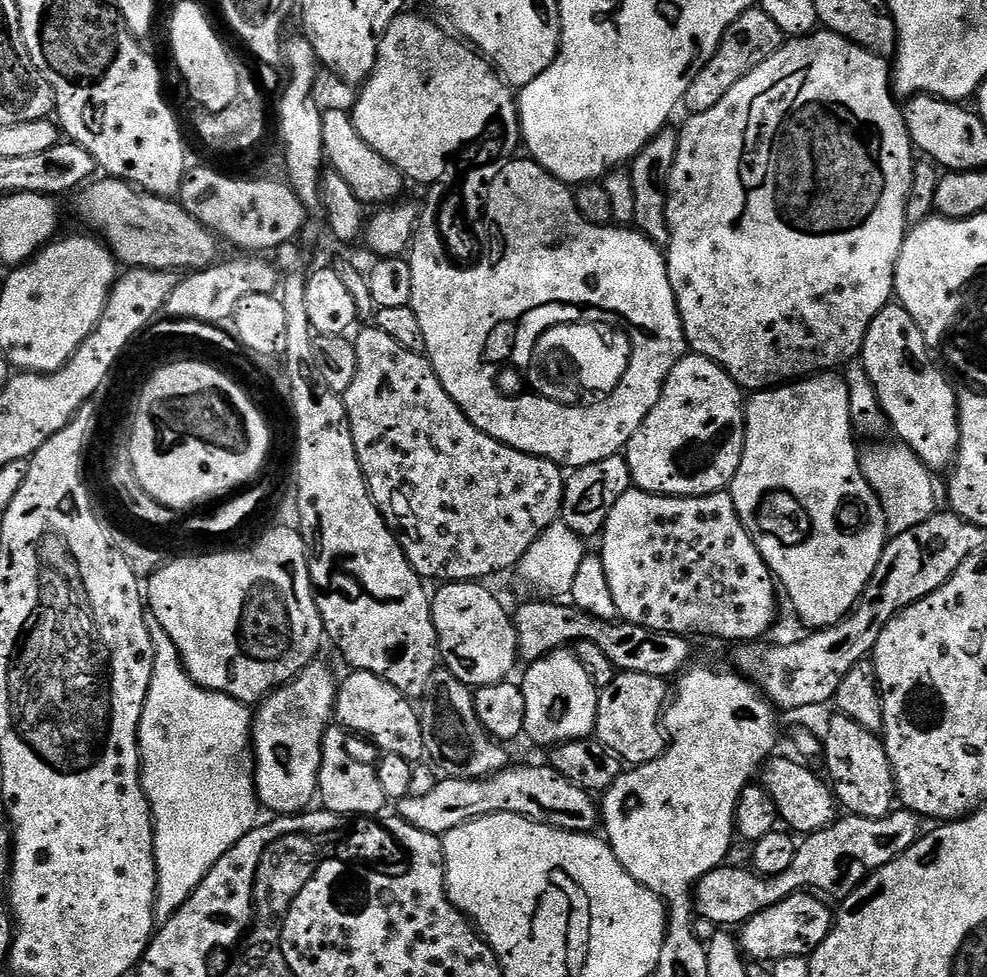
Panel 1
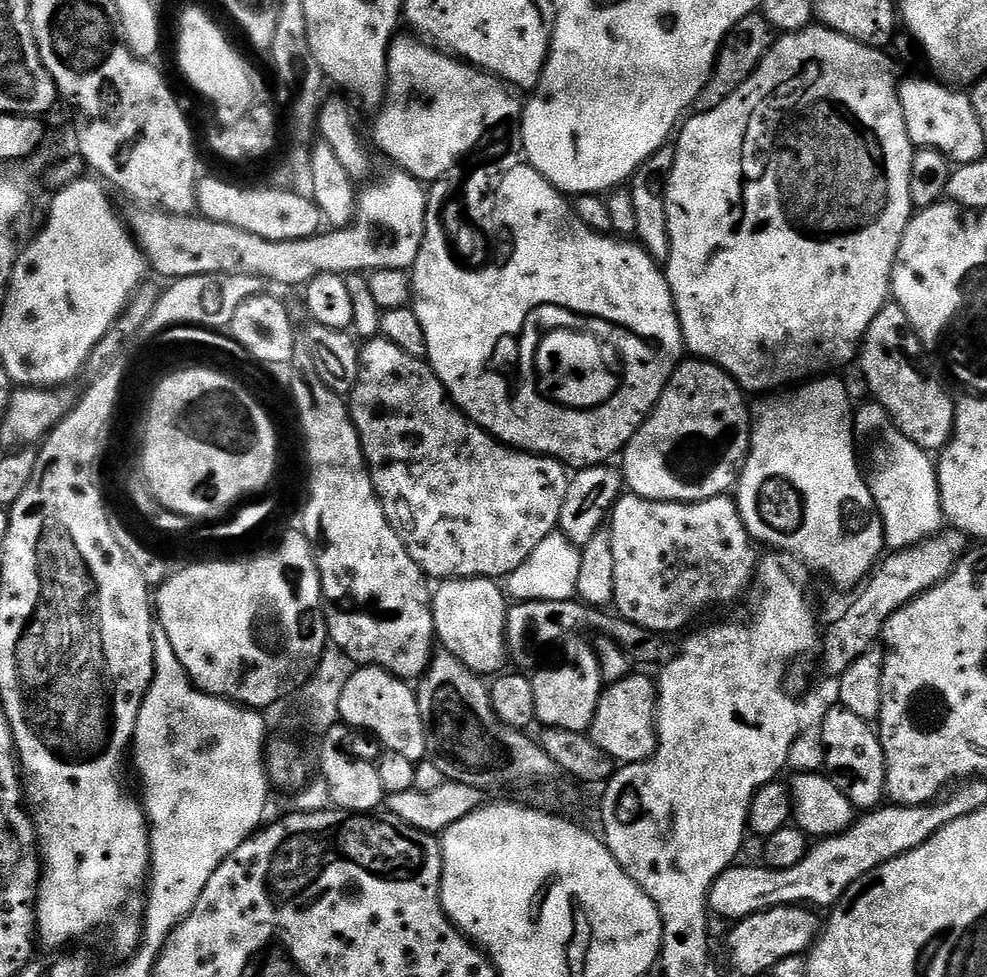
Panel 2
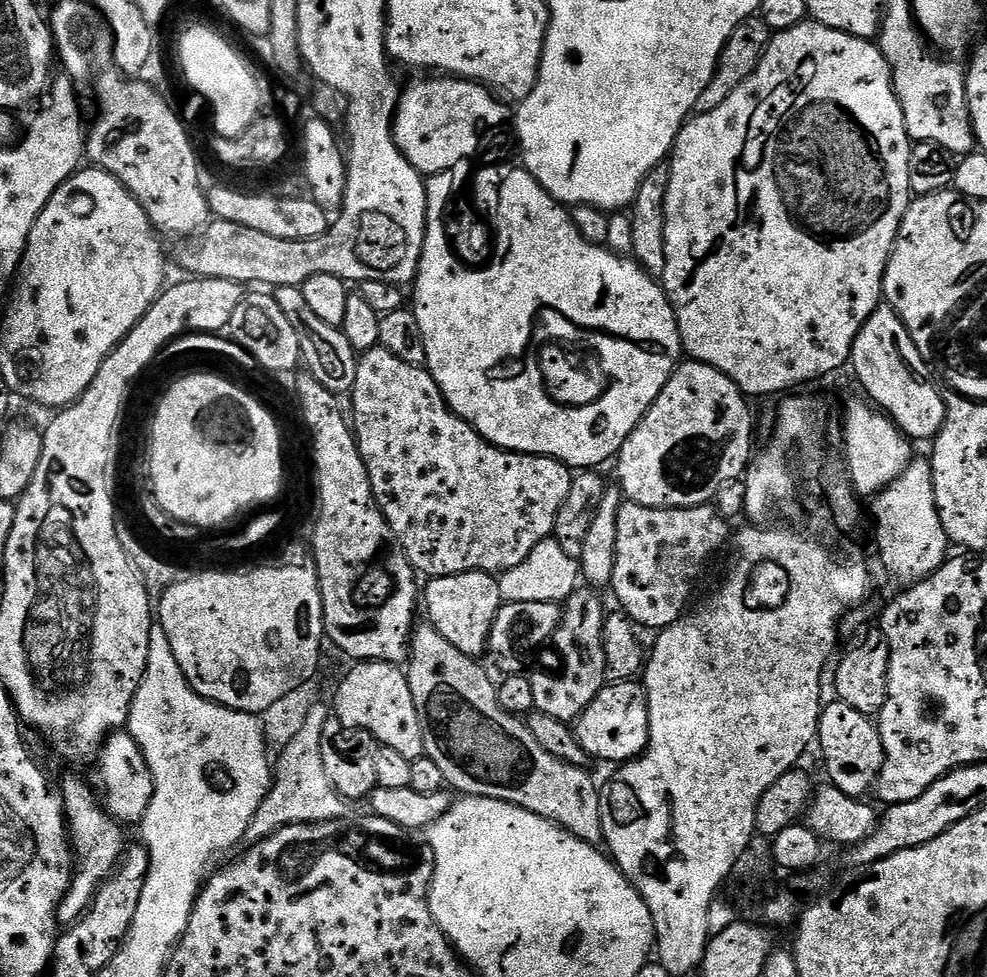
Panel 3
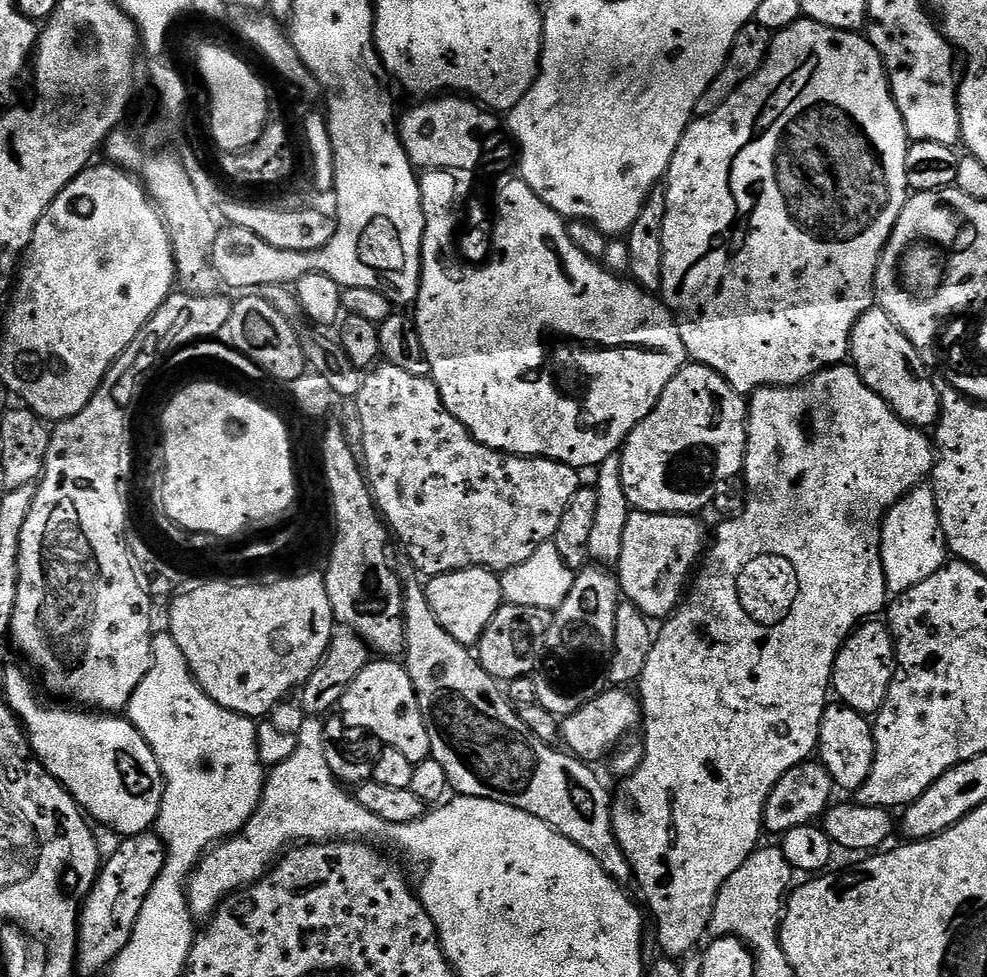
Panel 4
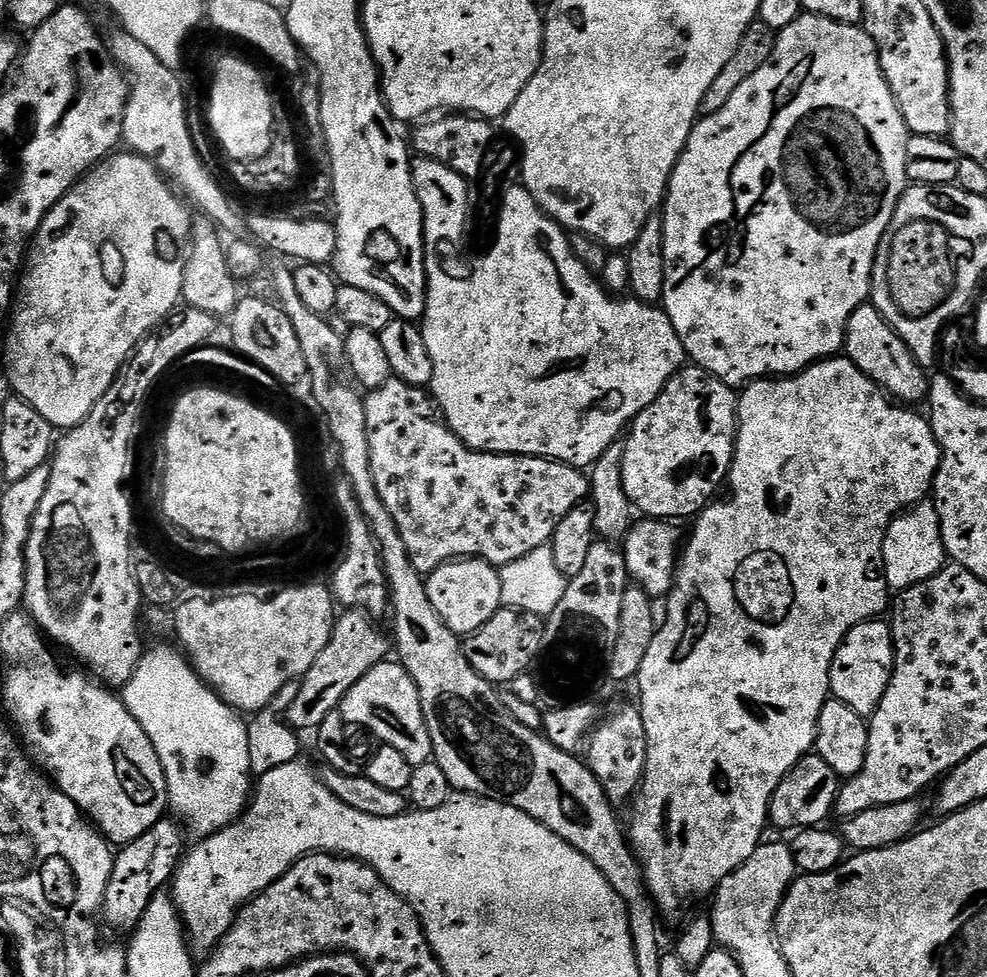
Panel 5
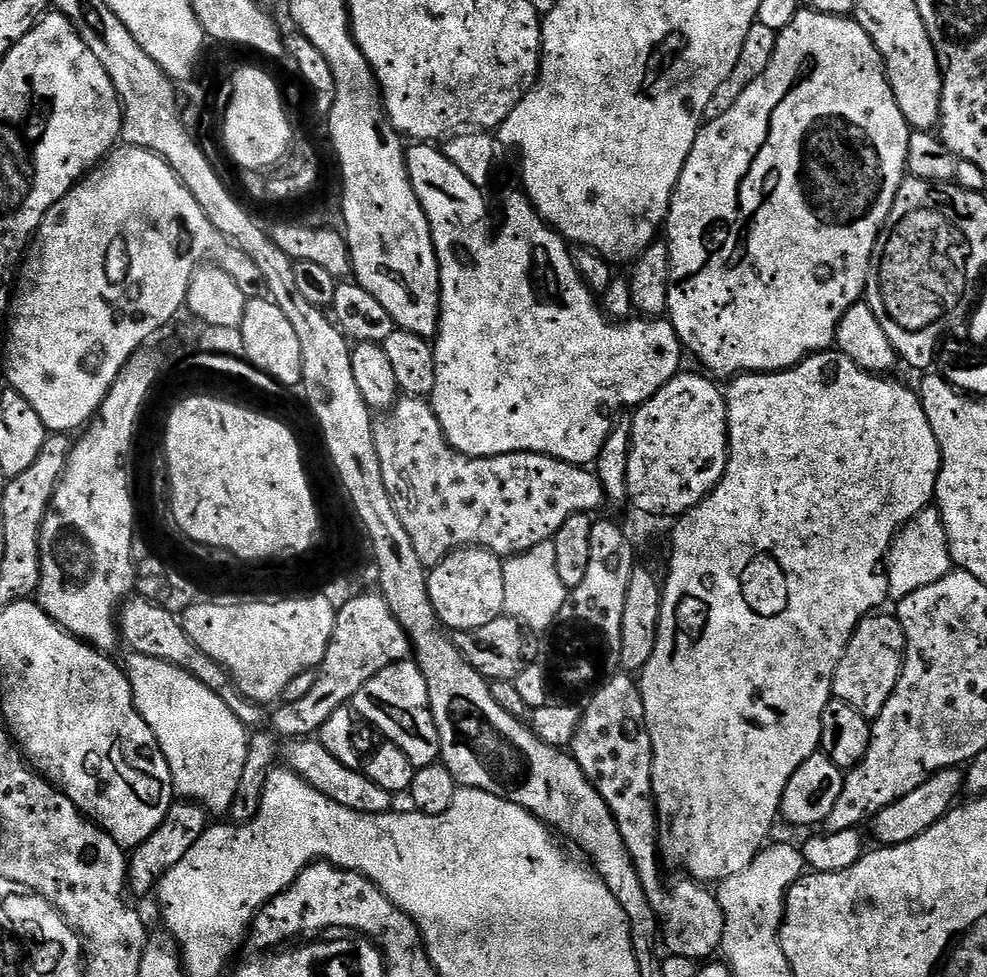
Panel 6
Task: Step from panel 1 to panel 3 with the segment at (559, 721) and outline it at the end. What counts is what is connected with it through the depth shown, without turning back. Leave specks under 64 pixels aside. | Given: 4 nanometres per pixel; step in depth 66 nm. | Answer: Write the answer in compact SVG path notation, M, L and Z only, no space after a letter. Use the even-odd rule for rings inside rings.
M580 586L568 597L560 625L551 639L564 663L564 676L531 677L535 711L550 714L550 718L575 722L584 713L586 706L590 706L590 702L594 702L596 695L604 689L608 671L604 649L606 611L604 612L604 600L600 596L603 595L597 589Z

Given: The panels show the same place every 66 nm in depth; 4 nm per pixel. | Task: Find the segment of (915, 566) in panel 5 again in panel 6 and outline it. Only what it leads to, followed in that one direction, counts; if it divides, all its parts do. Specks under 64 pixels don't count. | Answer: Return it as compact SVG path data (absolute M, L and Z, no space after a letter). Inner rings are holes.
M929 506L922 509L909 524L896 533L892 547L888 550L886 567L888 594L896 602L914 594L914 590L922 590L922 586L930 586L930 582L938 582L938 578L953 571L952 555L948 549L948 539L939 508Z

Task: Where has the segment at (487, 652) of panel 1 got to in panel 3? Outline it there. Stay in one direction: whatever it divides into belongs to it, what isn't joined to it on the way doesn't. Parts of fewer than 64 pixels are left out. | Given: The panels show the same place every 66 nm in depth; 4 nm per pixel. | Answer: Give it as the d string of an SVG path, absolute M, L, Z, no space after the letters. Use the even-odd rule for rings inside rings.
M467 572L457 576L438 576L427 583L428 589L422 592L423 607L424 604L428 607L427 623L433 624L438 634L442 634L450 646L462 650L462 654L473 658L483 657L494 618L502 603L497 577L486 572Z

